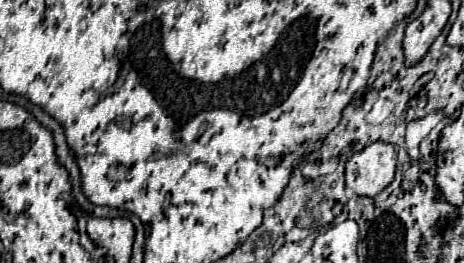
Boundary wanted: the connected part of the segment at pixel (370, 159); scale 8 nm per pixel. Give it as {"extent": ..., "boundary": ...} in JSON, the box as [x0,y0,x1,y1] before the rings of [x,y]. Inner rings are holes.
{"extent":[346,142,396,196],"boundary":[[[372,142],[362,152],[354,152],[346,162],[346,186],[360,196],[374,196],[386,188],[396,170],[394,146]]]}

